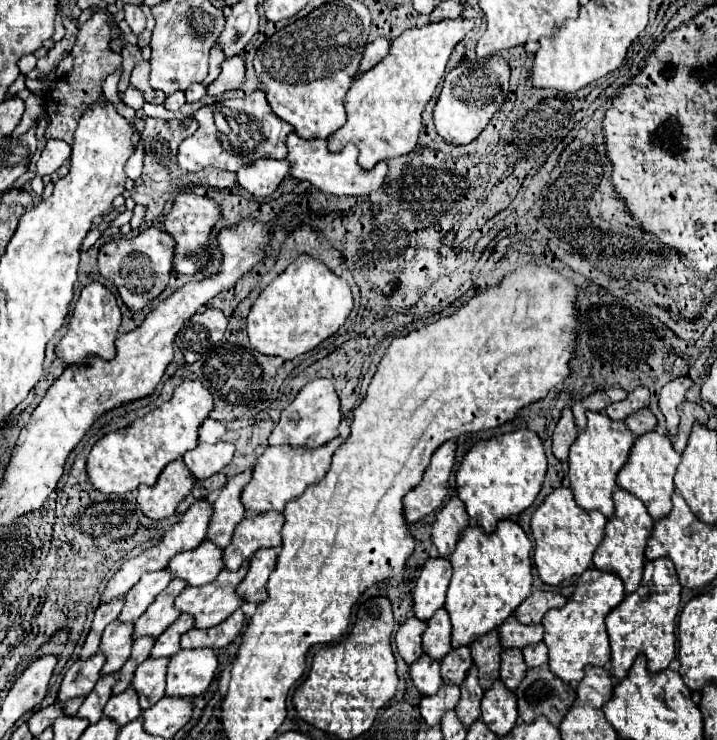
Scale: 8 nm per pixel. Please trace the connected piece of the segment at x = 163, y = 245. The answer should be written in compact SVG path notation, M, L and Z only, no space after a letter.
M149 227L131 239L107 241L99 251L99 273L117 287L127 309L131 313L139 313L169 285L173 269L173 247L173 237L157 227Z

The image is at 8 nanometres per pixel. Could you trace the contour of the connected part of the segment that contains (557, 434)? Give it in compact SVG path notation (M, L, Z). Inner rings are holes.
M563 409L563 415L553 431L553 455L565 463L567 455L569 455L569 447L573 445L573 441L577 439L577 427L575 427L575 419L571 409Z

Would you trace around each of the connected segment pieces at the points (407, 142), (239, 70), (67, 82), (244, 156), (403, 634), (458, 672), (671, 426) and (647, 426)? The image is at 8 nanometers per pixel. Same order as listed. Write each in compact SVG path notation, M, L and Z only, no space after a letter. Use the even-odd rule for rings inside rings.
M459 17L413 27L393 39L389 55L353 81L345 97L347 123L329 137L329 151L335 153L341 151L345 143L353 143L359 149L359 165L363 169L373 169L381 159L401 157L413 151L423 127L421 113L441 83L453 47L467 31L469 23Z
M241 57L223 61L221 75L207 87L207 95L221 95L229 89L241 89L245 77L245 63Z
M99 11L95 13L89 21L85 21L79 27L77 33L77 41L73 45L73 69L57 79L55 87L46 99L54 102L56 105L45 105L47 115L49 115L49 125L45 129L45 139L61 139L67 145L73 145L73 131L77 127L77 121L83 117L83 113L97 103L97 99L101 99L103 95L103 81L107 79L107 75L111 75L113 71L117 71L121 67L121 55L113 53L109 49L109 41L111 41L111 29L107 25L107 13Z
M255 91L255 93L247 95L245 99L235 101L233 109L237 113L237 133L219 133L217 131L215 113L221 109L223 107L219 107L219 105L205 105L193 115L199 123L199 129L179 145L177 165L181 169L199 171L205 167L215 167L221 171L237 171L239 167L249 165L261 157L269 157L269 159L287 157L285 139L293 131L293 127L289 123L281 121L277 115L273 115L263 91Z
M409 617L401 629L397 631L395 635L395 645L397 645L397 651L399 655L403 657L403 661L407 665L415 663L421 655L423 655L423 649L421 649L421 635L425 631L427 623L417 619L417 617Z
M469 647L451 649L449 655L441 661L441 677L443 677L443 683L461 687L461 683L467 677L467 671L471 669L471 665L473 665L473 661L471 661Z
M679 377L679 379L669 381L659 393L659 409L667 419L667 431L671 435L677 435L677 427L679 427L677 405L685 399L685 393L687 393L689 387L691 387L691 379L689 377Z
M645 409L645 411L637 411L637 415L629 415L629 419L625 419L625 423L637 437L641 437L655 429L657 419L649 409Z

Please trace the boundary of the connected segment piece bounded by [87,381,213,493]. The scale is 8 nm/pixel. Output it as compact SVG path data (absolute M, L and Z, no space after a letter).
M183 381L171 401L137 419L131 427L117 433L107 433L99 439L87 457L87 475L95 489L101 493L127 493L137 485L153 487L161 471L187 451L197 447L197 429L213 411L213 397L201 381Z

